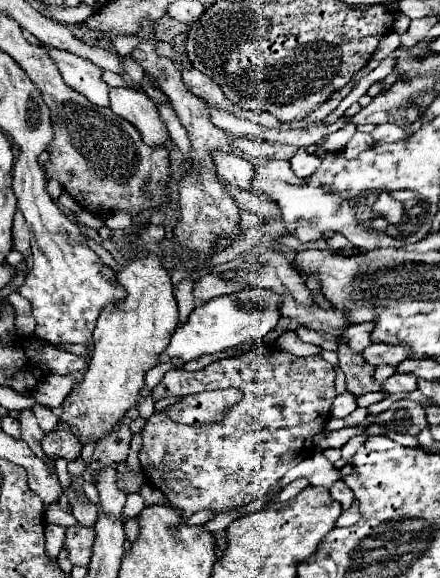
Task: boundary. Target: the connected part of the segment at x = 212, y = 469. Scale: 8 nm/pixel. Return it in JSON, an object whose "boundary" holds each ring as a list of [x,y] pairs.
{"boundary":[[[277,348],[269,354],[257,354],[251,350],[233,358],[215,360],[197,372],[171,370],[153,388],[152,396],[159,400],[163,396],[189,396],[205,390],[221,390],[231,386],[243,392],[239,404],[231,408],[231,426],[227,426],[227,414],[223,422],[213,422],[211,426],[187,426],[173,422],[163,412],[155,412],[149,416],[147,428],[141,432],[139,462],[147,482],[153,488],[161,490],[169,504],[177,510],[183,510],[183,514],[187,516],[199,510],[211,510],[219,514],[237,506],[245,506],[261,498],[273,484],[283,478],[289,468],[309,458],[315,450],[313,436],[323,432],[325,422],[331,416],[331,404],[335,400],[335,368],[319,354],[299,358]]]}

